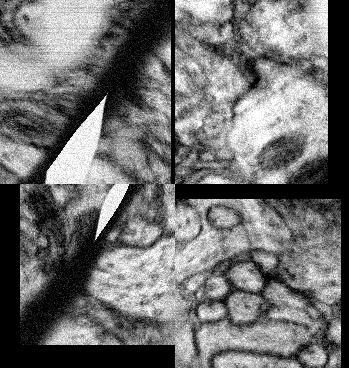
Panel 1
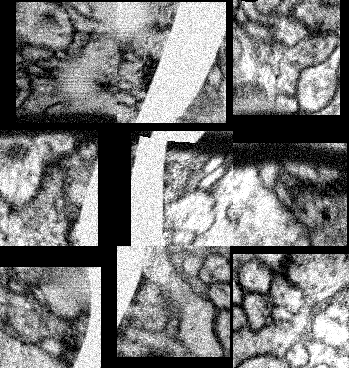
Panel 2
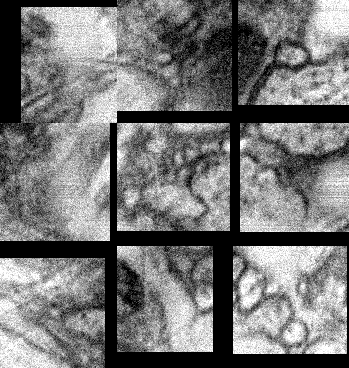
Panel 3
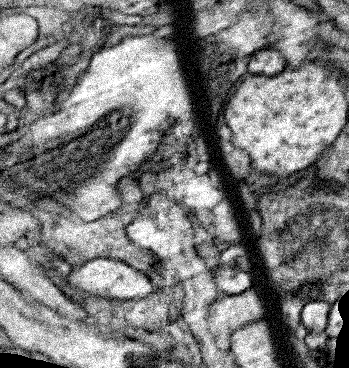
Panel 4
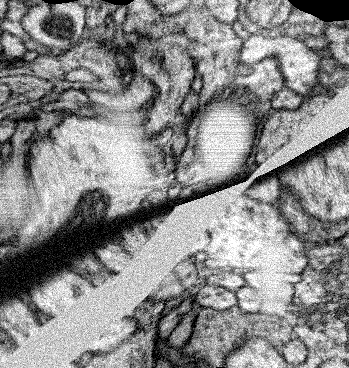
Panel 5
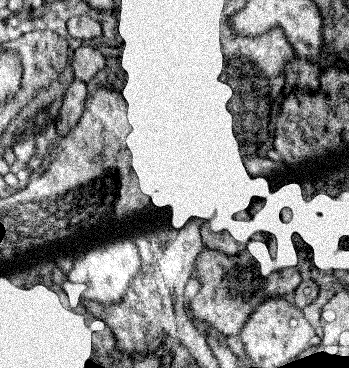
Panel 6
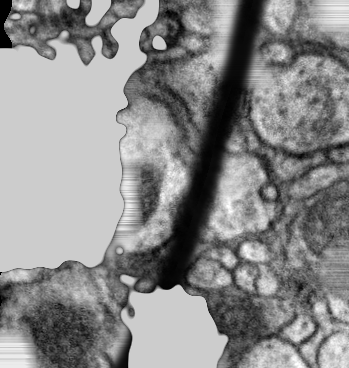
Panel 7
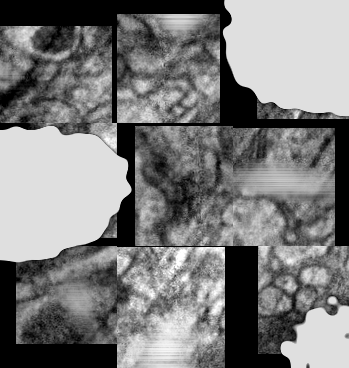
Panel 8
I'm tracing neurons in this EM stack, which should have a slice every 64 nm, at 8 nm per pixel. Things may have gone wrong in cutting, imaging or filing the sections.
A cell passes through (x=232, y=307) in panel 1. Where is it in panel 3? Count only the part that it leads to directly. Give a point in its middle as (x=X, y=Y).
(x=252, y=287)

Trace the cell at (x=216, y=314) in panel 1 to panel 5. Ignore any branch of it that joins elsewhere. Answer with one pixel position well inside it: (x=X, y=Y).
(x=210, y=296)

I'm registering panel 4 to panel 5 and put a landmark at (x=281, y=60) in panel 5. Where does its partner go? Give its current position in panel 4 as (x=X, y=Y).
(x=262, y=18)

